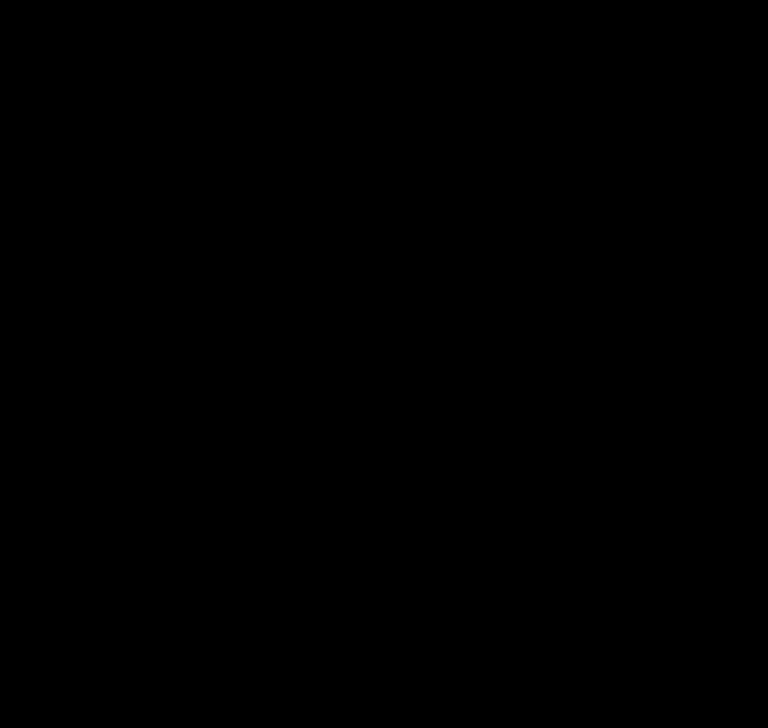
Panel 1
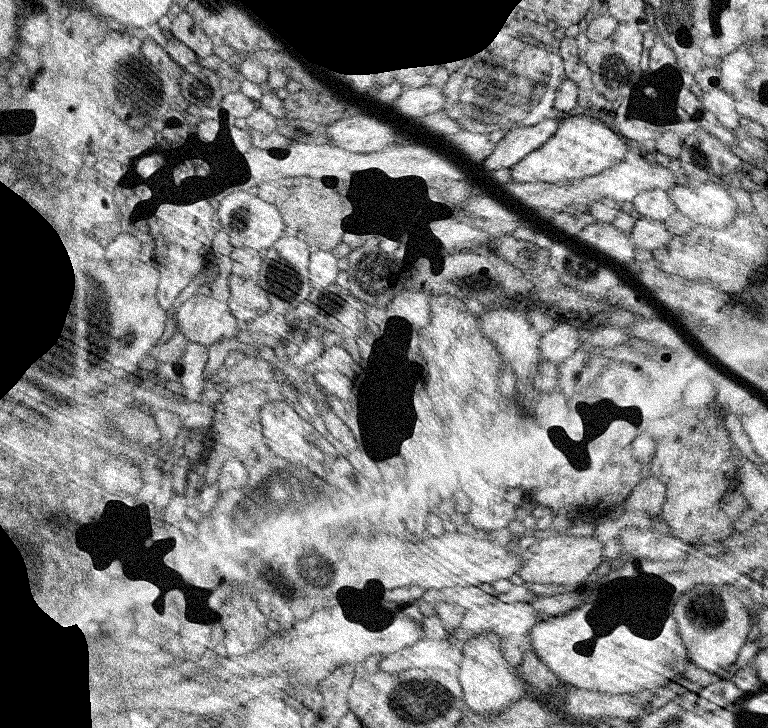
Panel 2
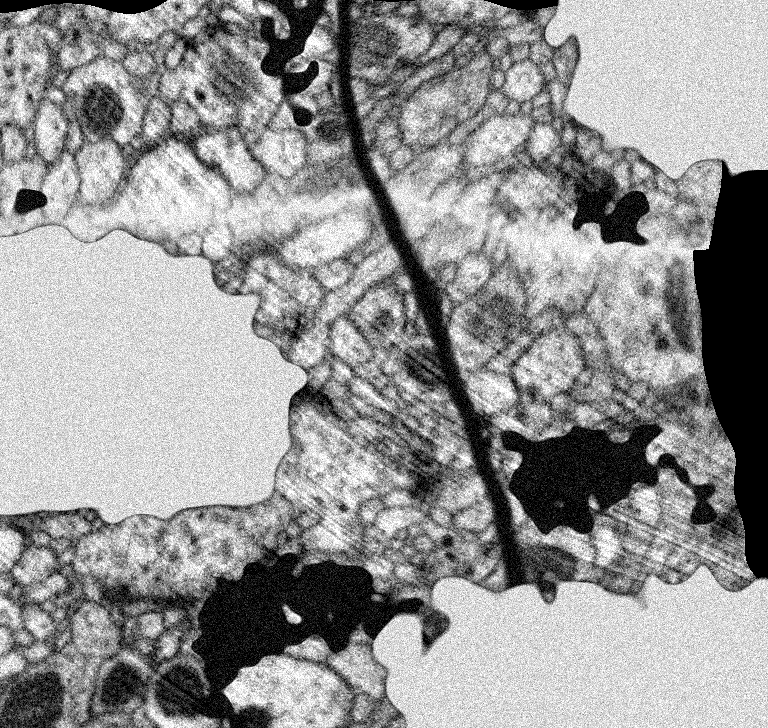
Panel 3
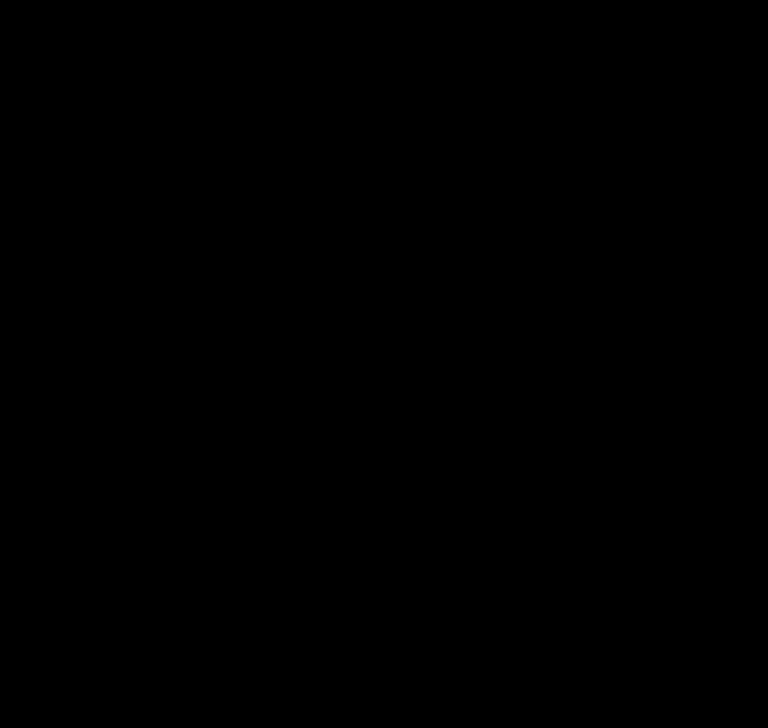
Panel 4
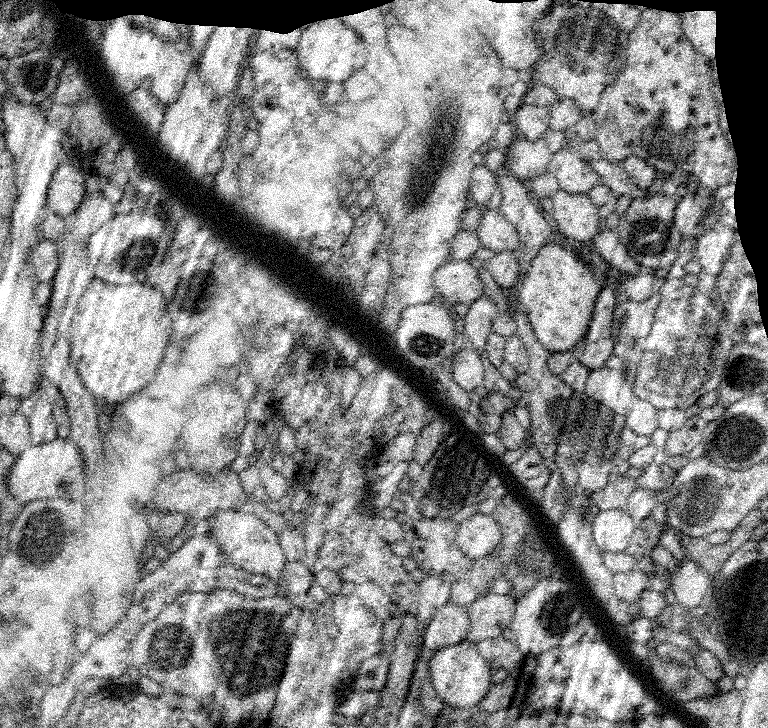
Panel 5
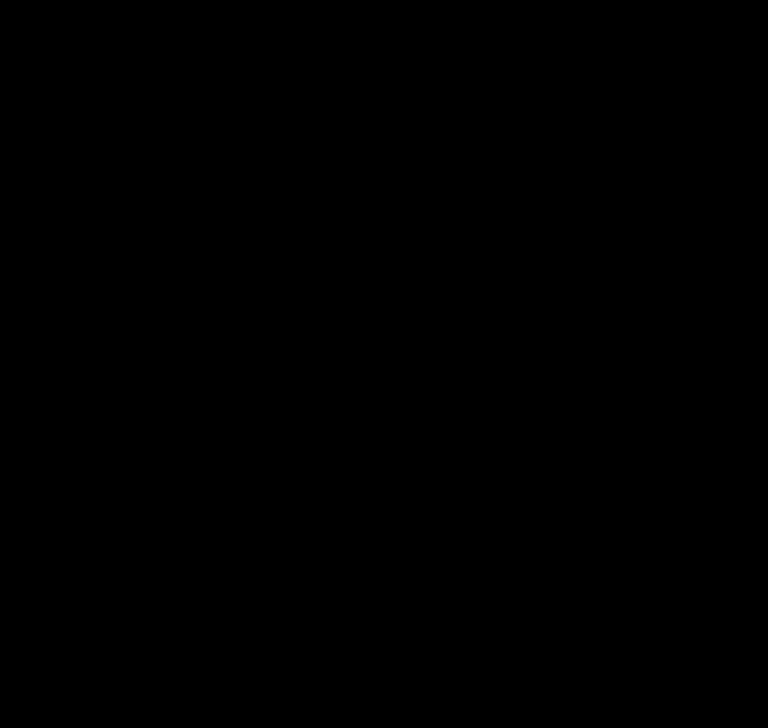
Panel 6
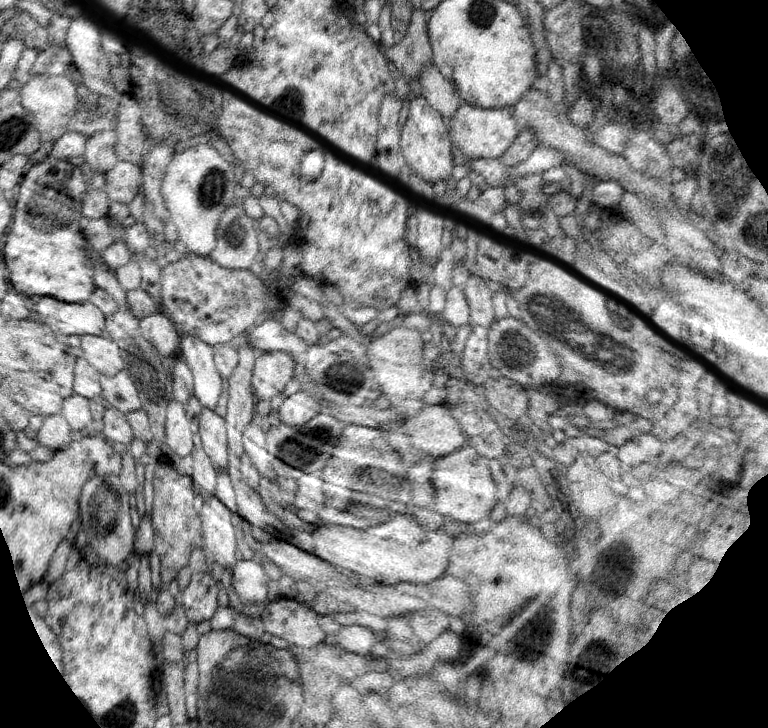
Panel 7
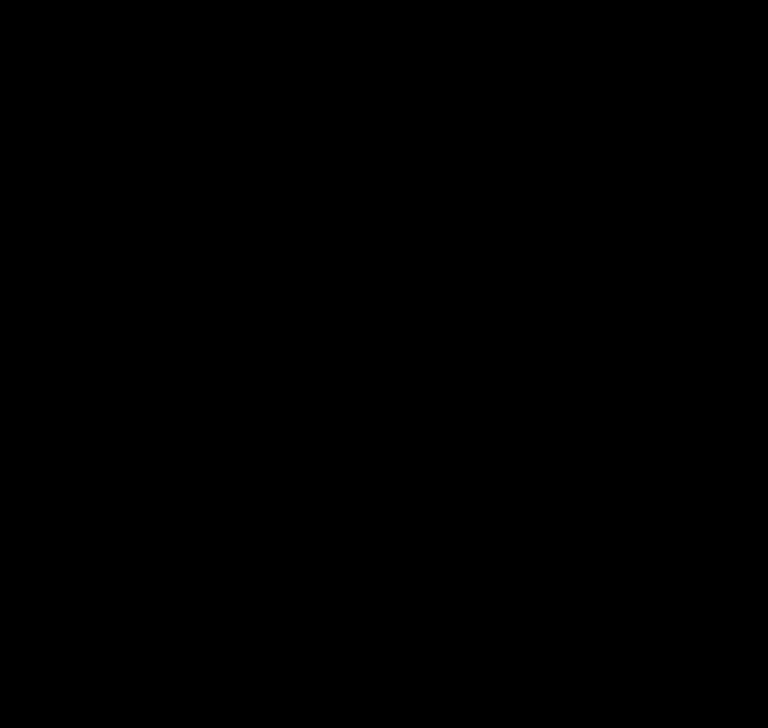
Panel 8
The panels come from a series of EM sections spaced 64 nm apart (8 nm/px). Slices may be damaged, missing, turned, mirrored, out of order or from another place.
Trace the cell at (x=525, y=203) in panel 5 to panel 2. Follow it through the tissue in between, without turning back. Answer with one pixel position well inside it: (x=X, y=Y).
(x=397, y=163)

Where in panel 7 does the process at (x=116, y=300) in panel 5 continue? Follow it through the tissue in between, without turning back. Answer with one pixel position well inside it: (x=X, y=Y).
(x=482, y=47)

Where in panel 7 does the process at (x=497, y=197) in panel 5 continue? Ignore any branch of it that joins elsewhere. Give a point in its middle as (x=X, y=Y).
(x=53, y=98)

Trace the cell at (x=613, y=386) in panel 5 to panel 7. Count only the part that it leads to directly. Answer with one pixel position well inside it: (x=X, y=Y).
(x=100, y=352)

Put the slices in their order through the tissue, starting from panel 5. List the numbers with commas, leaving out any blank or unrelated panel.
5, 2, 3, 7

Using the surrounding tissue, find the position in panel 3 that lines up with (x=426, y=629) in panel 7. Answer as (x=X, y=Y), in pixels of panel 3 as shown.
(x=657, y=230)

